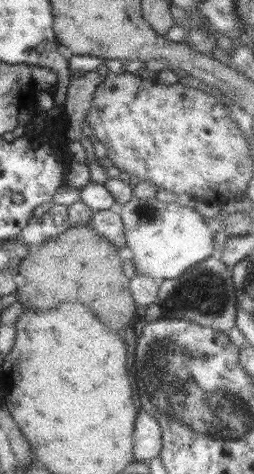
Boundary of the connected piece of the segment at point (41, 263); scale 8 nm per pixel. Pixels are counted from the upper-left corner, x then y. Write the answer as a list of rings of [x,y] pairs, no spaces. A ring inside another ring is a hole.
[[[89,225],[70,227],[40,248],[30,248],[19,260],[17,273],[25,283],[16,288],[16,301],[23,309],[33,309],[35,313],[45,311],[57,301],[81,303],[91,307],[103,325],[113,325],[113,329],[119,329],[138,311],[130,294],[130,281],[122,270],[124,260],[123,252]]]

